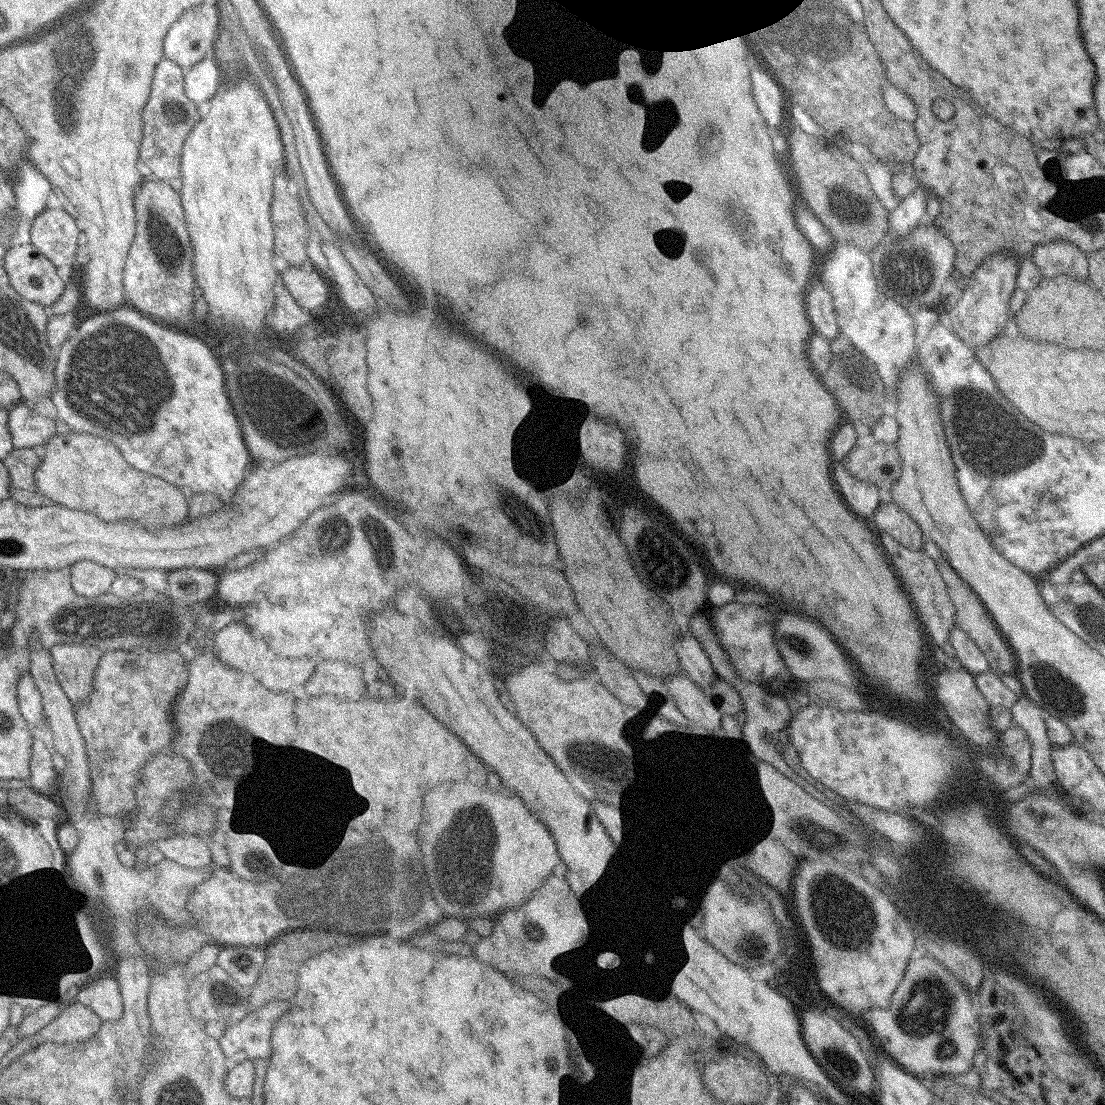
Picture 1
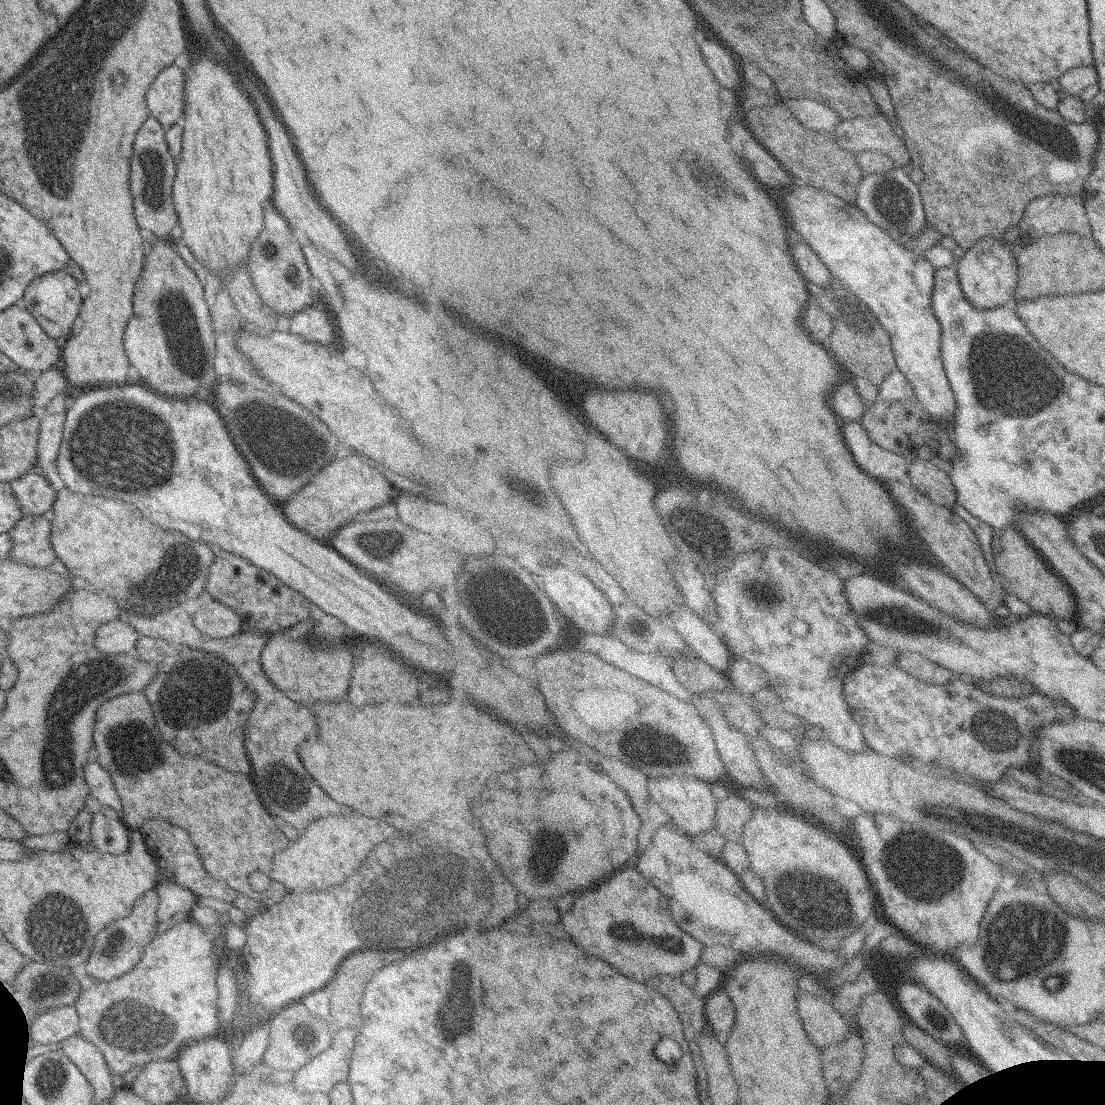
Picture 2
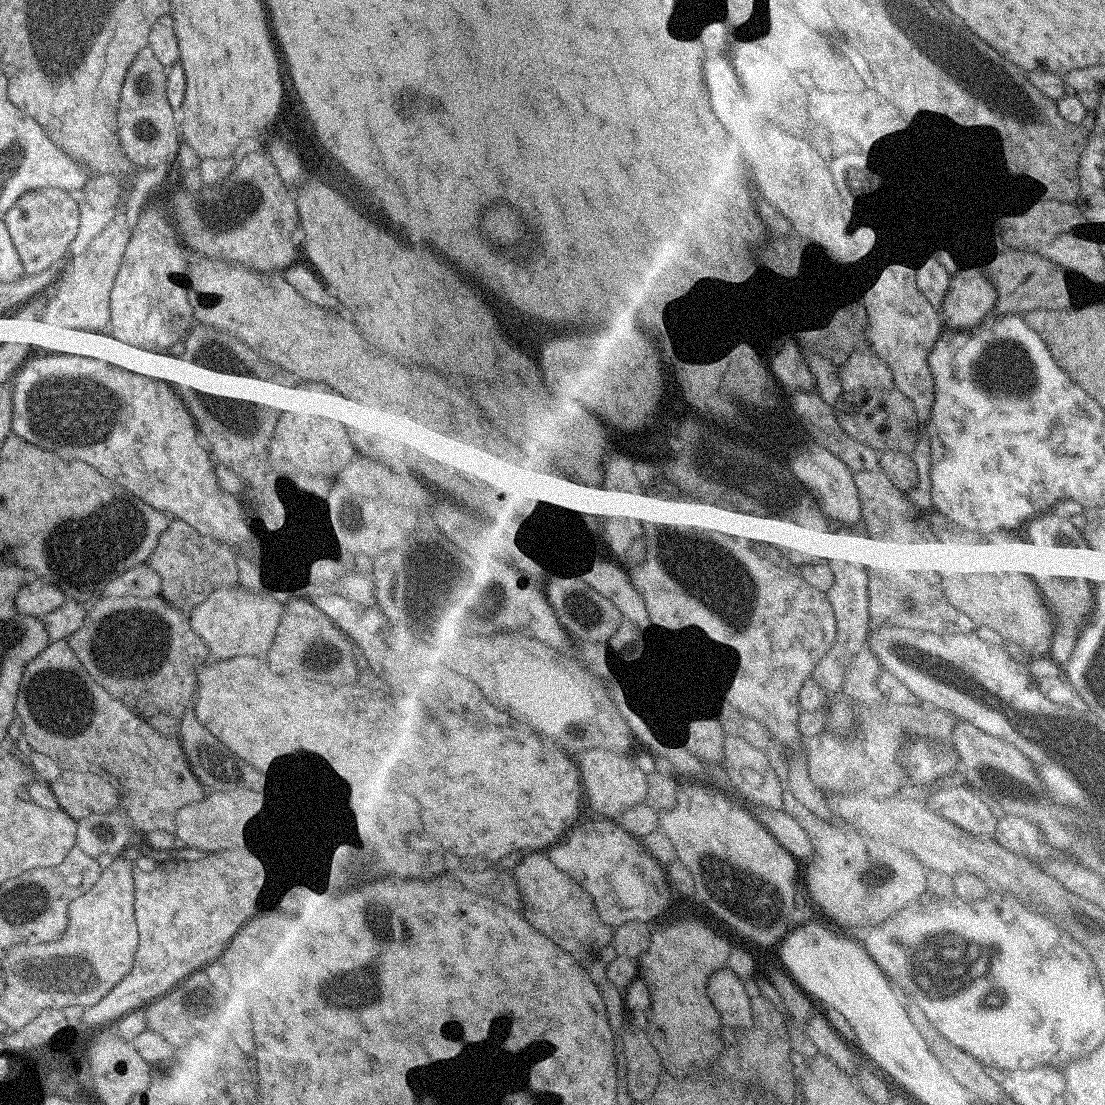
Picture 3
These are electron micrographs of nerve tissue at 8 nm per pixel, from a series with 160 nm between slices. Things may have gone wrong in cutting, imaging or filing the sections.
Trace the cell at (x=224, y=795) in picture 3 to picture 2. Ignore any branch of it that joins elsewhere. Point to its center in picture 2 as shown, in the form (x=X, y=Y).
(x=326, y=854)

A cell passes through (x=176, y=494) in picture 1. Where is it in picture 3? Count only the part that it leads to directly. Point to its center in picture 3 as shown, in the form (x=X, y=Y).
(x=68, y=525)

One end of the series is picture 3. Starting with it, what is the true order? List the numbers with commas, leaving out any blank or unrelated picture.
3, 2, 1

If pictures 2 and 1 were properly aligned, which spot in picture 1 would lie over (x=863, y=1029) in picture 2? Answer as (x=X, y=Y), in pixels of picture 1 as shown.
(x=769, y=1060)

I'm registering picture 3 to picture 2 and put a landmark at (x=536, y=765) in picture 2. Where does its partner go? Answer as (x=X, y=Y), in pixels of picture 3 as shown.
(x=474, y=754)

